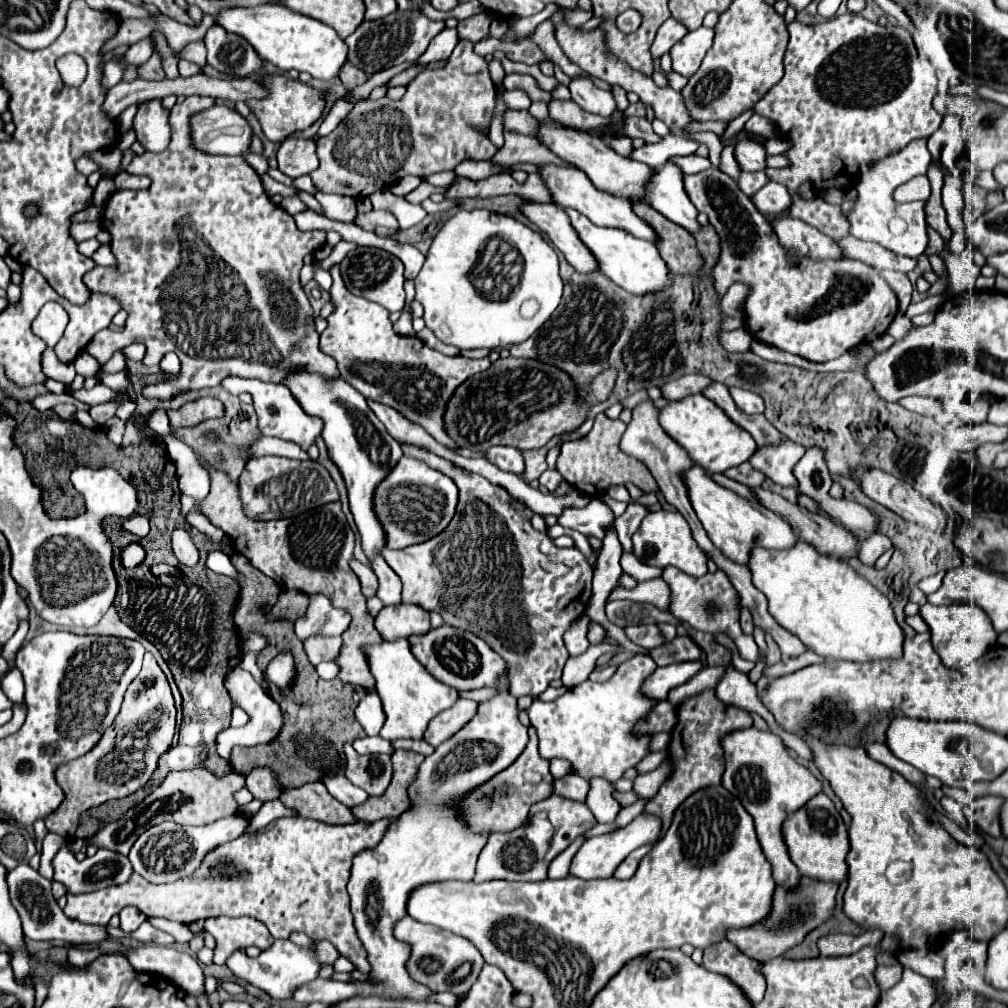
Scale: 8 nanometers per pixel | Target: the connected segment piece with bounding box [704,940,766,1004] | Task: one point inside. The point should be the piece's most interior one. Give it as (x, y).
(723, 958)

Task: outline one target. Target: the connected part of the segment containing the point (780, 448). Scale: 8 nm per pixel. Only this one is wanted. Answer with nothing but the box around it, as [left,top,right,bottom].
[750,440,804,488]

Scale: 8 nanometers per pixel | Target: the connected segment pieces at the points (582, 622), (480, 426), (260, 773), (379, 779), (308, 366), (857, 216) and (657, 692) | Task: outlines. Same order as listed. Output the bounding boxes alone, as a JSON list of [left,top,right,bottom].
[[564,614,590,656],[444,358,616,454],[246,768,280,802],[344,744,392,796],[73,96,340,400],[846,140,930,258],[642,660,702,702]]

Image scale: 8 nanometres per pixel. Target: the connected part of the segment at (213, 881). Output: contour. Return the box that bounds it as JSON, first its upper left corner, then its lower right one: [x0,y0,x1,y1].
[64,816,394,974]

